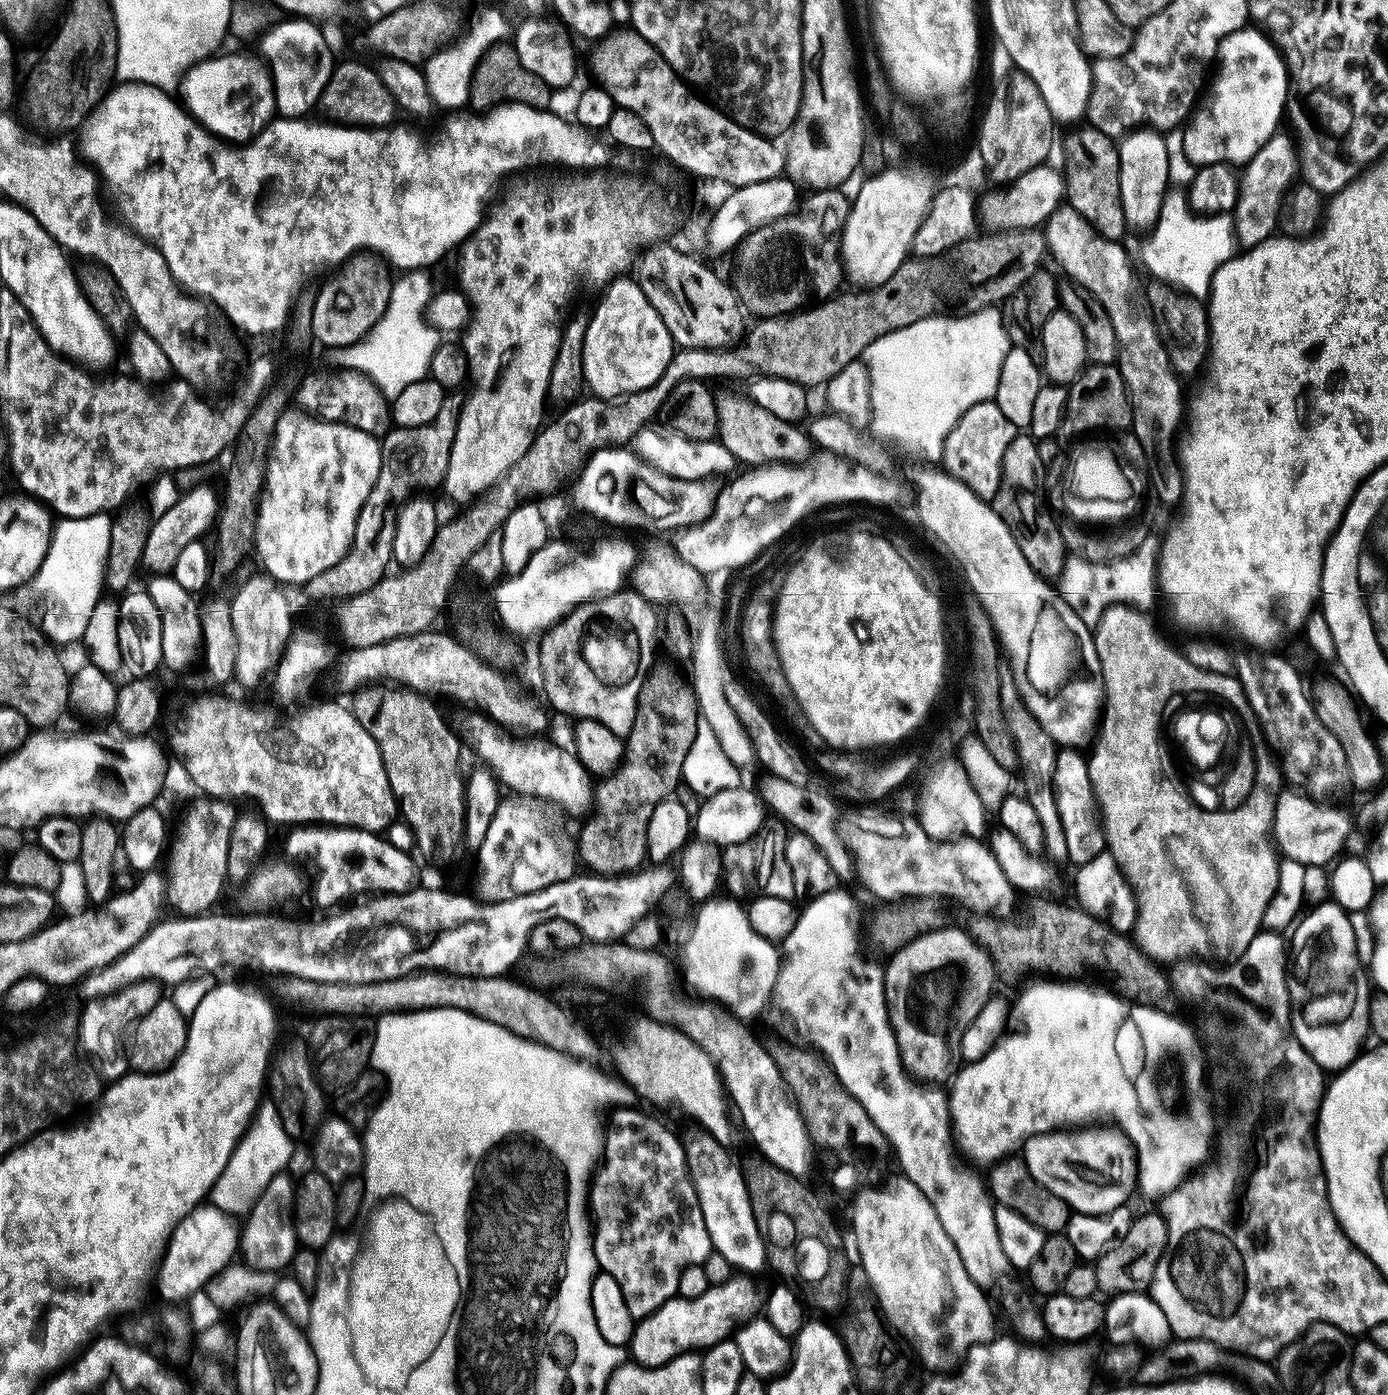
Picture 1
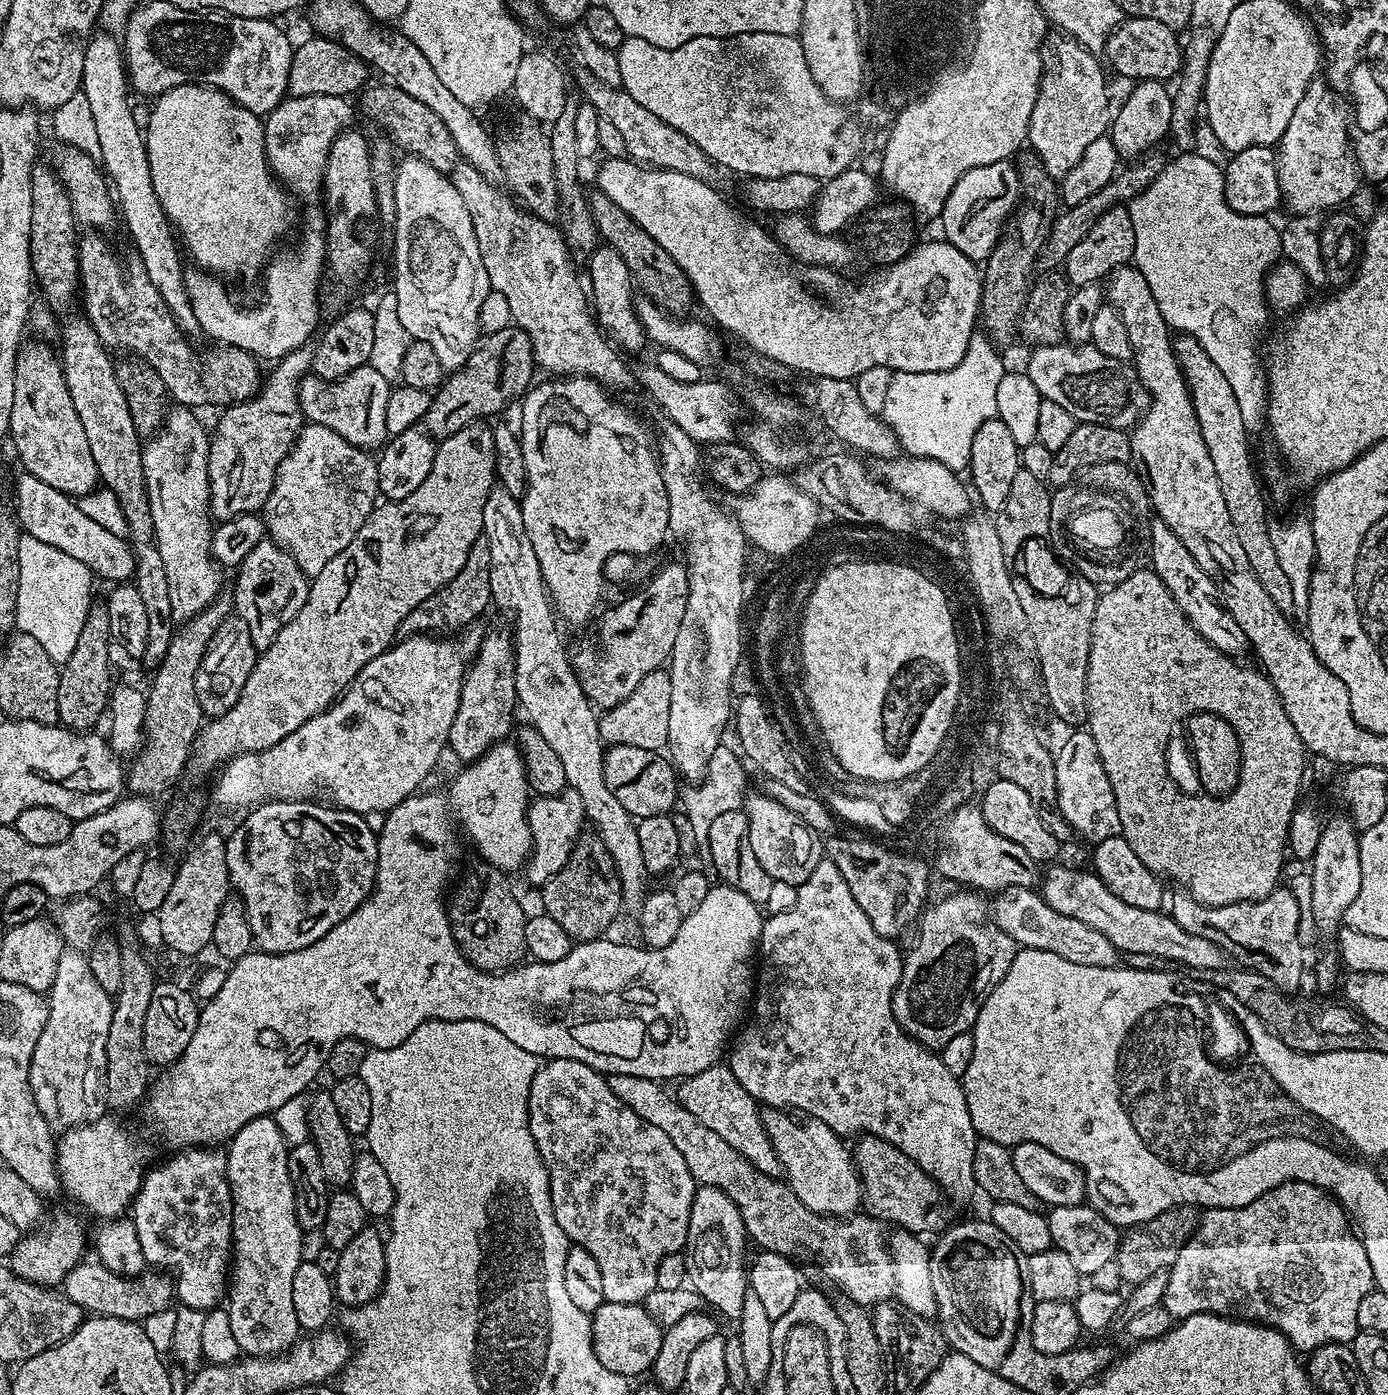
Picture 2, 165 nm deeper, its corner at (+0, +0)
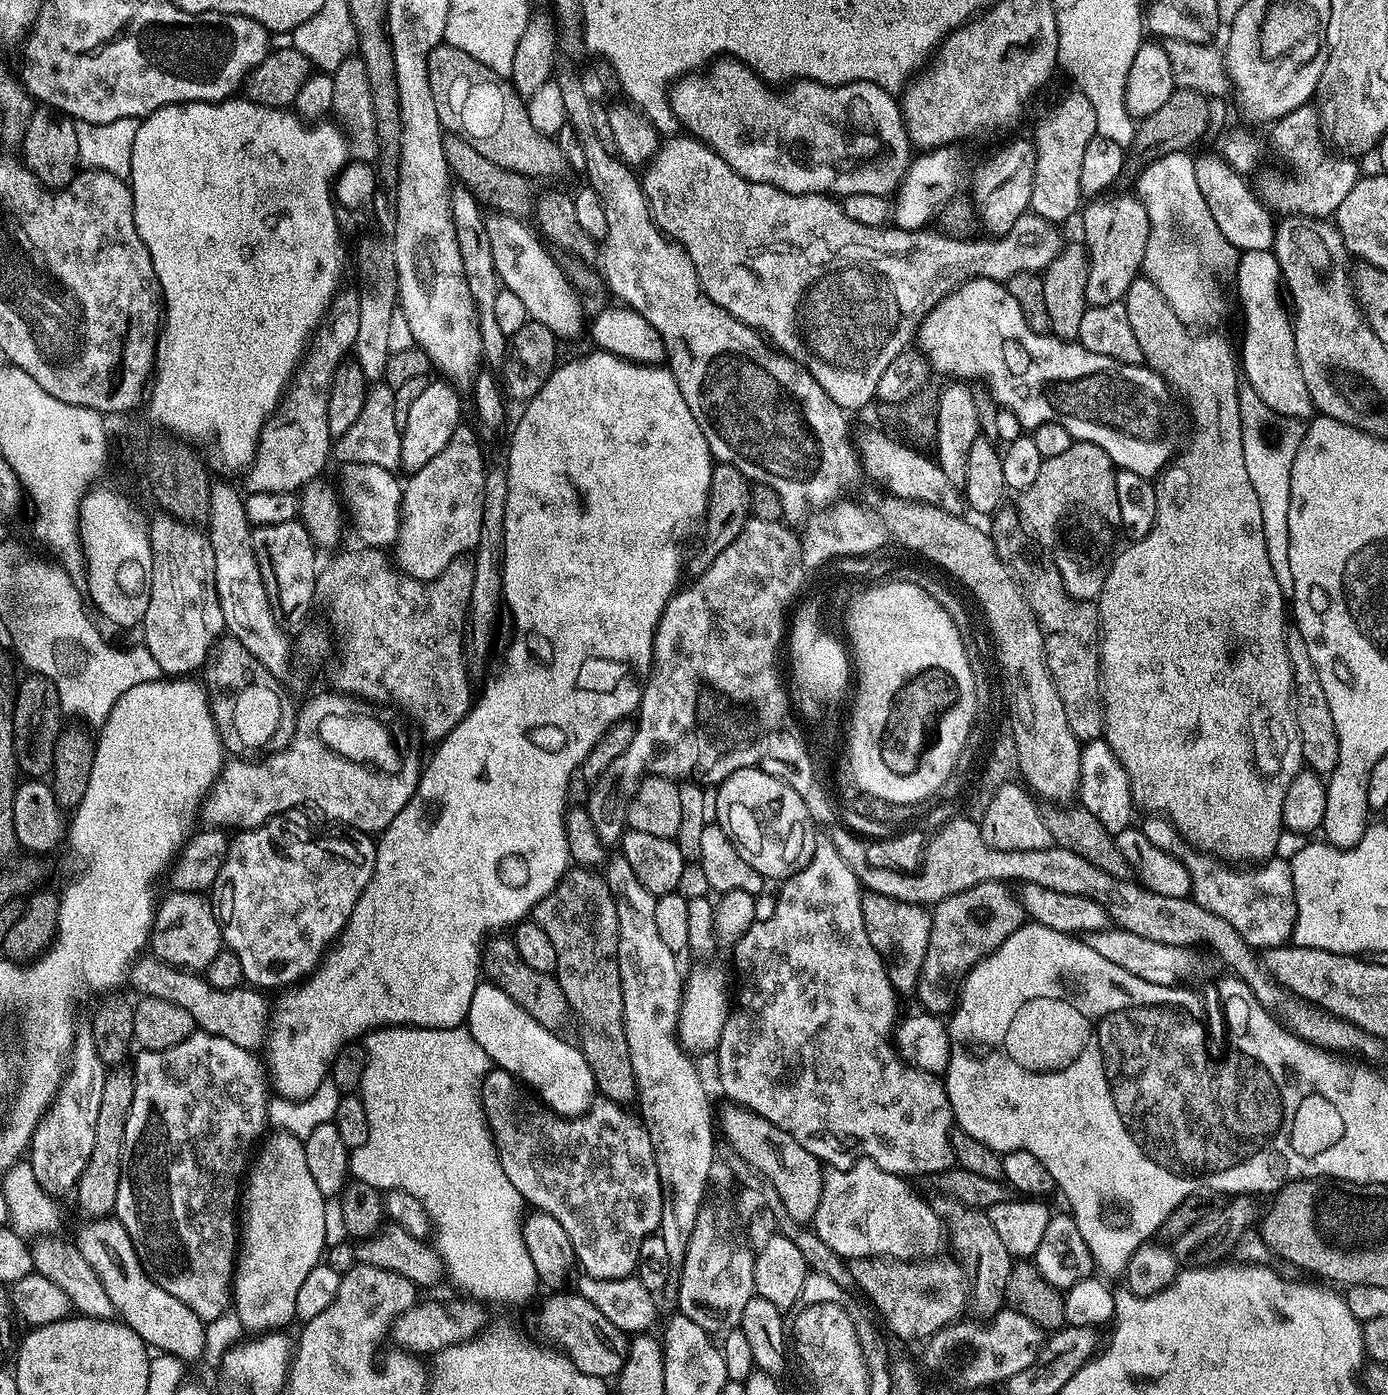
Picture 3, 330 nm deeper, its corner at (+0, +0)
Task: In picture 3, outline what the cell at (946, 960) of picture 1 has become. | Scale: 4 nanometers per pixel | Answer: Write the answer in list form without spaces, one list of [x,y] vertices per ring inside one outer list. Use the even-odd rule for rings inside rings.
[[[999,880],[982,882],[978,886],[970,886],[970,890],[962,890],[946,898],[941,904],[931,909],[932,925],[926,946],[926,958],[922,962],[914,993],[915,999],[920,999],[921,1006],[919,1007],[925,1013],[951,1013],[957,1007],[958,993],[964,981],[968,979],[968,973],[972,971],[973,966],[1000,948],[1002,942],[1006,942],[1006,938],[1010,938],[1010,934],[1014,934],[1014,930],[1018,930],[1026,922],[1024,907],[1020,905],[1017,893],[1011,892],[1008,888],[1011,887]]]

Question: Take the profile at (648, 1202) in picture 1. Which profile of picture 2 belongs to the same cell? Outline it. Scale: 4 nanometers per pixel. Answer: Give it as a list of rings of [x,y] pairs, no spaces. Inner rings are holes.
[[[558,1058],[541,1063],[534,1074],[534,1082],[530,1086],[528,1095],[528,1125],[540,1151],[540,1157],[548,1167],[554,1218],[558,1218],[558,1226],[562,1226],[569,1241],[575,1247],[585,1248],[590,1258],[598,1262],[598,1270],[602,1270],[602,1294],[605,1301],[610,1304],[643,1304],[645,1298],[656,1289],[658,1266],[662,1258],[675,1252],[684,1252],[688,1244],[692,1203],[696,1197],[698,1185],[696,1179],[690,1174],[685,1160],[682,1159],[682,1154],[678,1154],[674,1142],[670,1142],[669,1136],[663,1130],[658,1130],[658,1126],[650,1126],[650,1122],[638,1118],[638,1114],[634,1114],[634,1110],[630,1110],[626,1102],[622,1102],[618,1095],[611,1092],[608,1076],[605,1073],[594,1071],[590,1066],[586,1066],[586,1062],[578,1062],[570,1058]]]

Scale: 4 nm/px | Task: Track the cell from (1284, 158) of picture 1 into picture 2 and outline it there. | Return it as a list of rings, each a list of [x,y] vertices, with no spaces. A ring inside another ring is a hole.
[[[1317,78],[1306,86],[1306,94],[1298,102],[1294,115],[1290,117],[1290,126],[1275,145],[1276,169],[1283,207],[1289,208],[1292,214],[1323,213],[1323,208],[1336,210],[1344,204],[1362,185],[1360,168],[1356,164],[1356,153],[1350,143],[1350,108],[1345,97],[1335,92],[1323,78]]]

